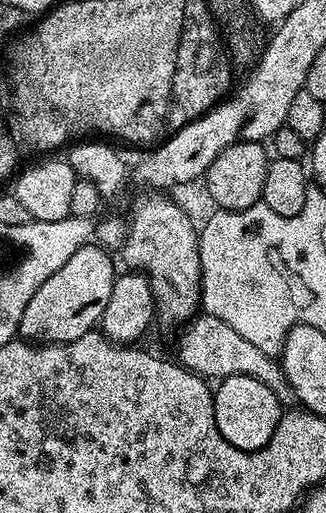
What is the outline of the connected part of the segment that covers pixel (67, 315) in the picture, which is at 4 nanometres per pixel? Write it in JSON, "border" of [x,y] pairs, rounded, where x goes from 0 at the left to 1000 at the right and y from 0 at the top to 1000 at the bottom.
{"border":[[[291,472],[255,476],[202,509],[202,519],[190,519],[190,526],[169,534],[153,534],[153,542],[117,558],[104,581],[80,589],[80,604],[67,604],[58,653],[98,667],[199,671],[285,645],[304,634],[362,536],[362,524],[344,517],[340,503],[347,501]]]}

